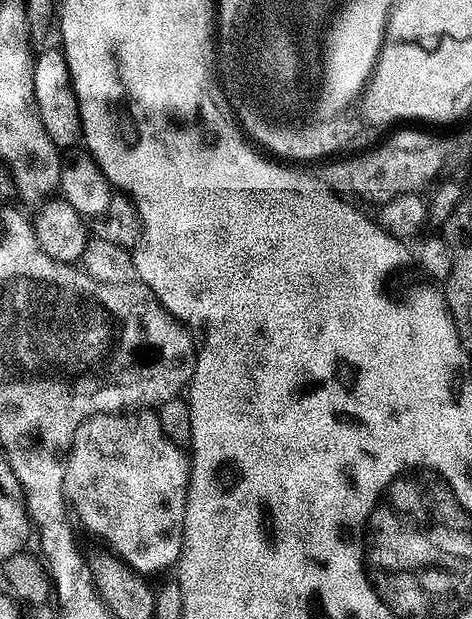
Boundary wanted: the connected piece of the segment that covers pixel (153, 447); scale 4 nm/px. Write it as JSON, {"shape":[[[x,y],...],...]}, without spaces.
{"shape":[[[154,411],[106,412],[81,422],[61,475],[77,520],[79,515],[80,522],[97,539],[104,540],[132,572],[151,578],[154,572],[178,565],[191,461],[188,453],[161,430]]]}

